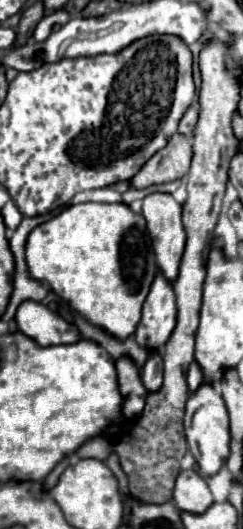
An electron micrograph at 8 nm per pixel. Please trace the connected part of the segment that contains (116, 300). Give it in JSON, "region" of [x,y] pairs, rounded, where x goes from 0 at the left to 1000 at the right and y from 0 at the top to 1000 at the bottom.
{"region":[[[502,382],[305,386],[148,427],[107,461],[107,495],[132,526],[198,533],[362,609],[494,643],[551,631],[642,518],[601,416]]]}

